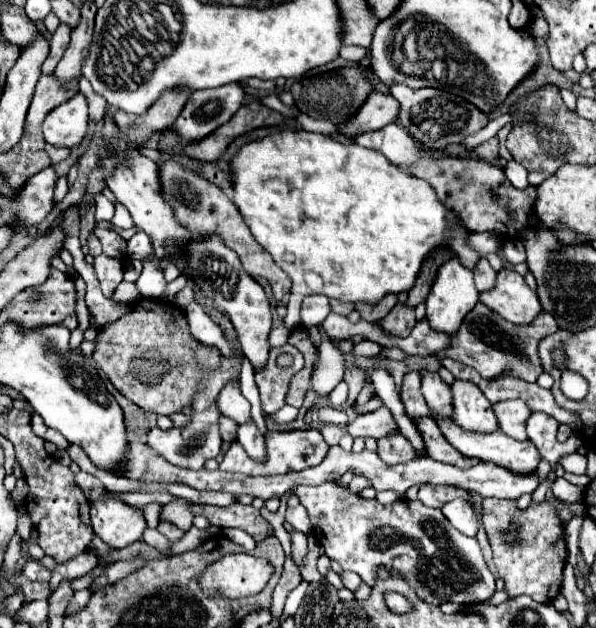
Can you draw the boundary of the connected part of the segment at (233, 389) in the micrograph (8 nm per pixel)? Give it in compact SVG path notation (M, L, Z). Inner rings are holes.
M233 377L225 383L225 387L219 391L217 395L217 409L221 411L221 415L231 417L235 423L243 423L247 419L251 419L249 411L251 405L249 401L241 395L241 387L239 387L239 377Z

